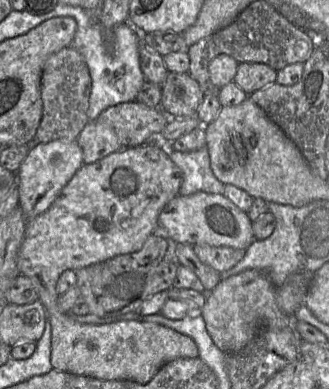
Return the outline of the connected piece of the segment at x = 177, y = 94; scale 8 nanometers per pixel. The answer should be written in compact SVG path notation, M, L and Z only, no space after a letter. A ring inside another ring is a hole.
M169 72L162 85L161 109L169 118L197 114L205 94L199 83L187 73Z

